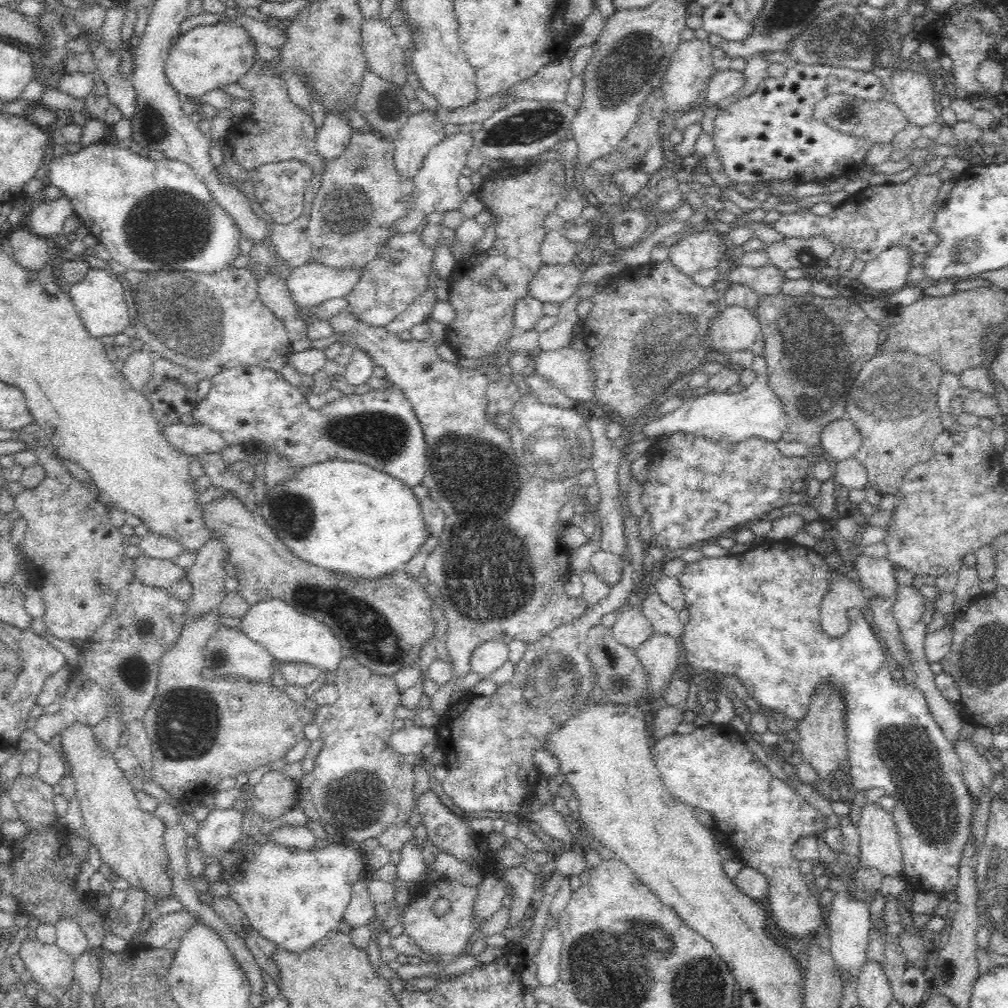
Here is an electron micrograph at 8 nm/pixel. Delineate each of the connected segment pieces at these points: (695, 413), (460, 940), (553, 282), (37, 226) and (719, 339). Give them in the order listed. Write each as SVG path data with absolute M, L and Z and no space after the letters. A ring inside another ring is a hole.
M764 356L754 358L752 372L754 372L752 384L746 386L738 394L708 392L708 394L686 400L680 408L676 408L668 416L652 420L644 428L646 438L660 438L664 434L672 436L676 432L698 432L698 434L708 432L708 436L720 436L720 432L724 432L724 436L732 436L732 440L740 440L744 436L762 436L764 440L780 442L784 436L784 430L788 428L790 422L788 422L786 410L784 410L778 394L770 386L768 362L764 360Z
M434 874L434 876L426 878L424 882L414 884L410 894L406 898L398 900L398 904L400 904L398 922L402 924L404 934L410 936L414 940L414 944L420 950L424 950L426 954L430 954L430 956L440 956L440 954L460 956L462 950L466 948L466 944L470 942L472 934L490 922L488 916L480 916L476 912L476 900L480 900L478 894L480 894L480 886L476 888L474 884L462 884L462 880L458 880L458 878ZM440 898L450 900L450 912L444 918L438 918L432 912L434 902Z
M544 266L530 284L530 298L540 304L562 306L570 300L582 282L582 266Z
M62 196L60 200L40 202L40 204L32 206L32 210L30 210L30 214L26 214L22 226L40 238L54 240L62 232L66 218L72 218L72 214L74 214L74 206L70 204L70 200L66 196Z
M740 306L722 308L720 316L716 316L710 326L708 346L720 352L722 360L728 362L728 356L734 352L752 350L760 332L762 328L756 314L750 314Z

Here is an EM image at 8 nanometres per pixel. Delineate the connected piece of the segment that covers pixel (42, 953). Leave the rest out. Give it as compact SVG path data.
M32 932L22 940L18 956L24 960L34 982L38 982L38 988L44 988L54 998L62 998L68 992L70 982L74 980L72 956L54 940L44 942Z

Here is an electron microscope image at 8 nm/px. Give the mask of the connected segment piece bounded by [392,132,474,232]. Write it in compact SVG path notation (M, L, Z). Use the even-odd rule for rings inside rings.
M456 134L454 138L442 140L438 146L434 146L430 150L430 154L426 156L420 172L414 176L416 178L416 208L410 212L410 216L406 216L404 220L400 220L392 230L402 230L402 232L410 232L416 230L420 226L420 222L432 214L432 212L450 212L450 210L458 210L462 204L462 196L458 190L458 176L462 176L462 168L466 166L466 156L470 152L470 148L474 146L474 138L472 134Z

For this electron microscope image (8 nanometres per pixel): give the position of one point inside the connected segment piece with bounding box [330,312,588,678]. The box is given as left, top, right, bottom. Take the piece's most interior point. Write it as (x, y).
(500, 563)

